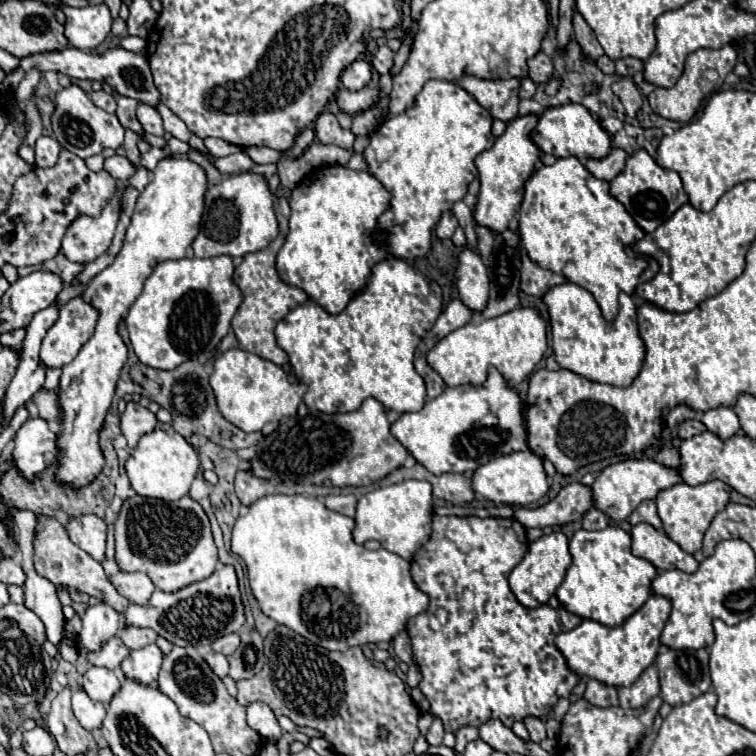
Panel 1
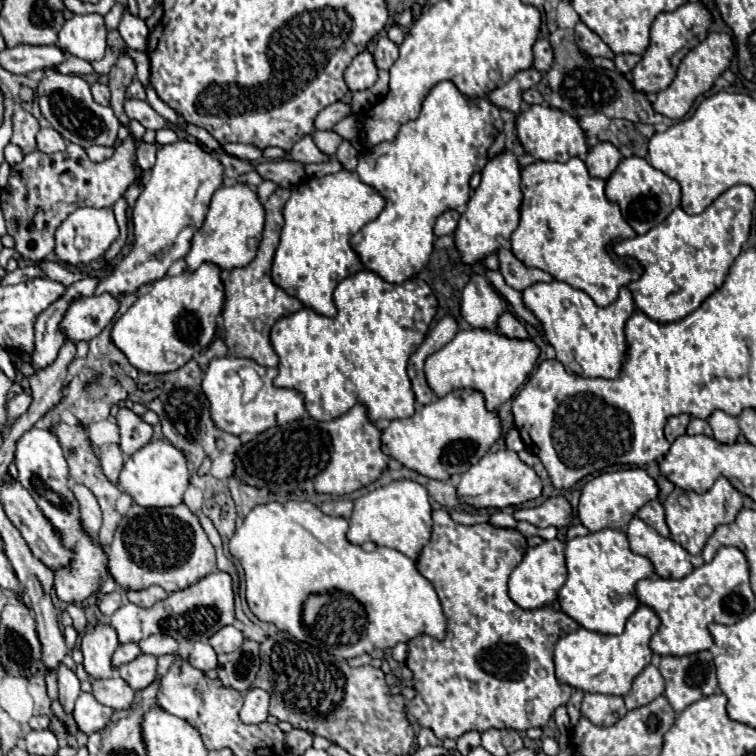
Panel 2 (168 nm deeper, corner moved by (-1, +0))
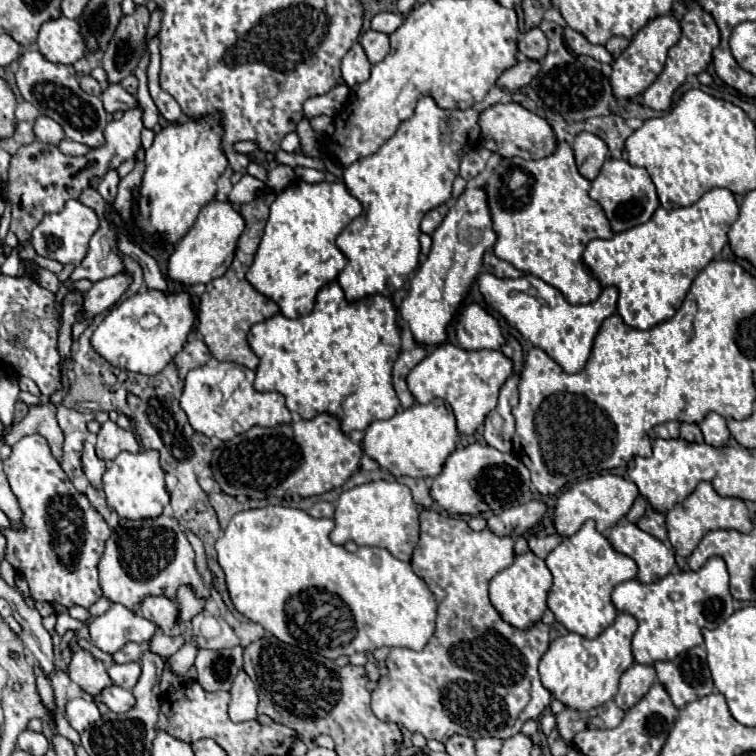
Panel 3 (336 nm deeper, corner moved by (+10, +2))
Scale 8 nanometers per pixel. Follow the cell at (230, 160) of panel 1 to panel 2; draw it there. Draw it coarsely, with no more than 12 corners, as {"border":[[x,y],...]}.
{"border":[[314,132],[316,146],[334,156],[342,138],[336,132]]}

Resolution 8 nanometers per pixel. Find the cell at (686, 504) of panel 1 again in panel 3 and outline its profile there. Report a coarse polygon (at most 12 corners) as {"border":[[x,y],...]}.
{"border":[[701,482],[667,512],[667,536],[691,556],[709,530],[751,530],[745,502]]}

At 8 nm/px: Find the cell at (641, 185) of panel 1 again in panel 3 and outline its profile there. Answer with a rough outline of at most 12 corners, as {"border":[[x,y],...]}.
{"border":[[607,158],[589,196],[613,232],[659,208],[647,170]]}

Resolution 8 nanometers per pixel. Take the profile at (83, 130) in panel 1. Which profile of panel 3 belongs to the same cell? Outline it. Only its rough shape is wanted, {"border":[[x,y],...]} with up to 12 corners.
{"border":[[19,58],[21,96],[69,140],[103,145],[107,112],[65,64]]}

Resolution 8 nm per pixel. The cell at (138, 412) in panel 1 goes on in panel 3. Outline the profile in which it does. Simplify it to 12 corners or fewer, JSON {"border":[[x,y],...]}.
{"border":[[107,420],[97,434],[97,456],[113,460],[119,452],[137,452],[131,430]]}

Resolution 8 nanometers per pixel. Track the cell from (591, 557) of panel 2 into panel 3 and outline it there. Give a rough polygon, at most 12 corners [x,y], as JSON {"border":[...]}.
{"border":[[585,522],[549,552],[549,610],[569,632],[613,624],[633,558]]}

